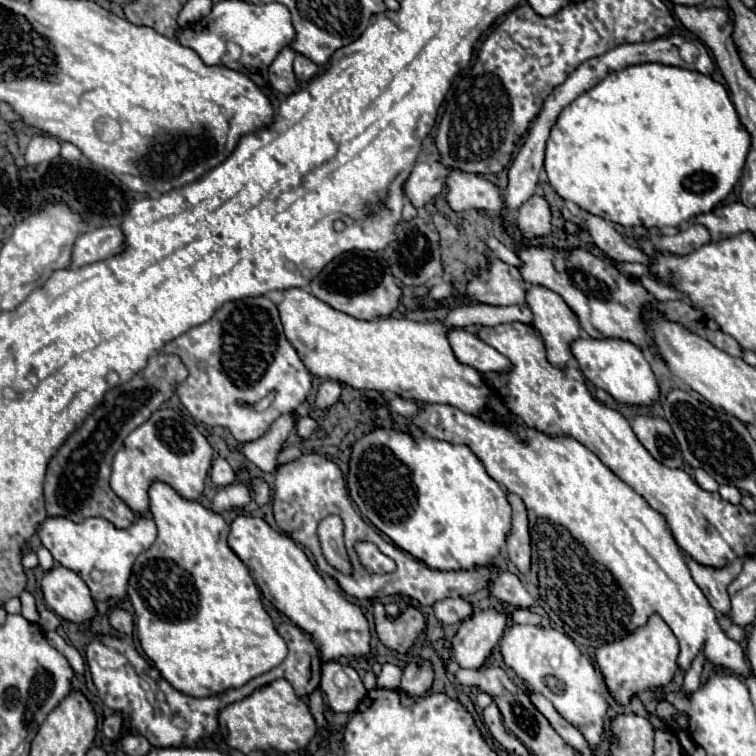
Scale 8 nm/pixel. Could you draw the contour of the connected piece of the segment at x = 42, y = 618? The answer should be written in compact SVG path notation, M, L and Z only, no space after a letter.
M45 609L45 611L39 613L39 627L43 631L55 631L59 627L59 617L53 611Z

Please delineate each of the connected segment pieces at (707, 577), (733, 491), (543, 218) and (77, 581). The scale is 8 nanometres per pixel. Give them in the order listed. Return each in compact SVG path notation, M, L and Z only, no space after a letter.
M685 555L685 563L691 571L693 581L703 591L703 595L707 597L707 601L711 603L711 607L715 609L719 619L725 621L725 615L729 611L727 585L739 575L739 571L743 567L743 561L735 559L733 563L729 563L725 567L707 567L707 565L697 563L693 557Z
M721 485L719 487L719 495L725 499L725 501L731 501L731 503L741 503L741 493L737 487L731 487L731 485Z
M541 193L531 195L531 199L519 209L517 219L525 237L547 235L551 229L551 209L547 199Z
M59 563L43 573L41 591L45 603L63 619L83 623L95 615L93 597L85 581Z

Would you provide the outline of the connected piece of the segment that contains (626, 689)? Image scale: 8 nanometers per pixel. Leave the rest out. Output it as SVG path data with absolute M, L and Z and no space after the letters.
M651 615L643 627L637 627L633 633L625 635L615 643L607 643L599 647L595 653L595 661L601 669L601 675L605 679L611 697L619 705L625 705L629 703L629 697L635 695L637 691L669 685L679 669L677 655L679 655L679 645L673 631L667 627L667 623L663 623L659 615Z

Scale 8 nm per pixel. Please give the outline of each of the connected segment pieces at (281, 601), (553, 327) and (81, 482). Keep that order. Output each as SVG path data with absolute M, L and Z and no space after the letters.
M241 515L231 523L229 547L249 567L265 599L269 599L281 613L313 637L323 661L371 653L371 631L363 611L337 591L329 589L307 555L287 535L273 531L259 517Z
M531 285L527 289L527 293L525 293L525 299L527 299L527 305L529 305L531 313L533 313L533 325L535 325L535 329L543 337L543 343L545 343L545 349L547 349L547 361L551 365L555 365L555 367L565 367L567 361L569 361L569 357L571 357L569 343L581 335L577 317L567 307L567 303L563 301L563 297L557 295L555 291L551 291L551 289L547 289L547 287Z
M155 353L143 371L137 373L145 381L145 387L129 387L129 381L113 387L103 403L85 419L81 429L77 429L65 445L57 451L47 467L45 477L45 509L47 515L63 515L73 521L83 521L87 517L103 517L115 527L127 527L133 523L135 513L119 499L109 487L111 463L123 439L141 423L145 423L155 409L159 409L175 393L175 383L187 379L187 369L175 355Z

